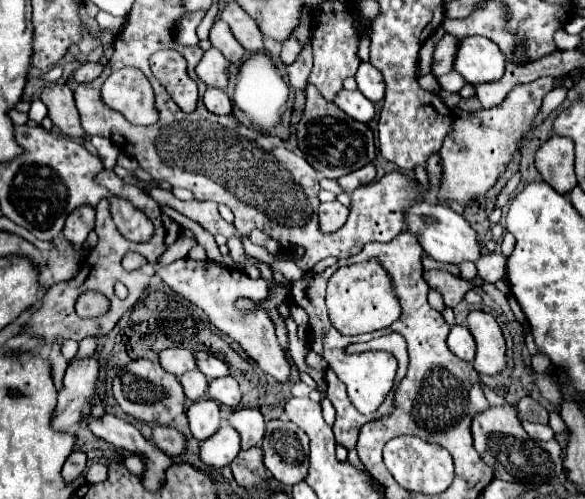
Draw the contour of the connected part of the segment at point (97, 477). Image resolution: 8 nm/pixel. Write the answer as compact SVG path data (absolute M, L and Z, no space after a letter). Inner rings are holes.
M95 463L91 465L87 471L85 471L85 481L87 483L101 483L107 479L107 465L101 465L101 463Z

